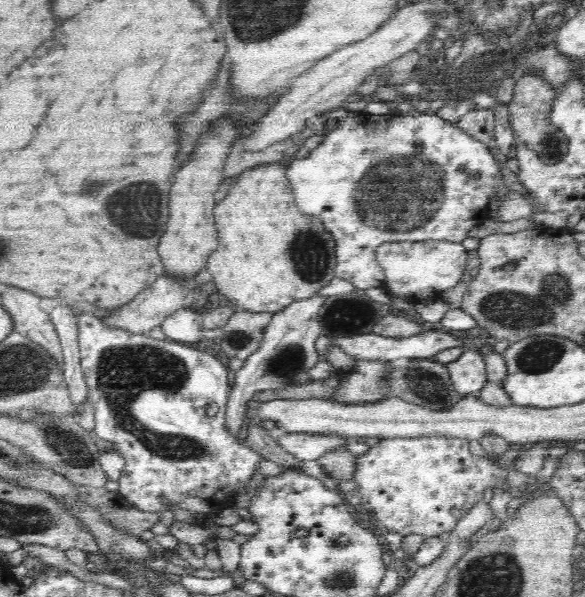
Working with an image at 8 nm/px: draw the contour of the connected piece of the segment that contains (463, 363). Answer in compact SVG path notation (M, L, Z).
M465 349L459 359L447 364L446 367L455 390L463 397L480 391L489 383L486 359L477 349Z

